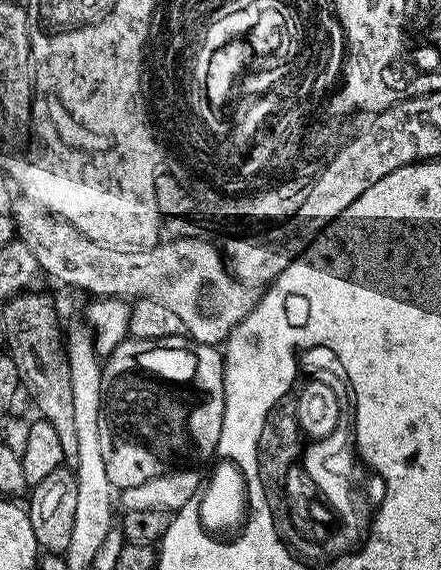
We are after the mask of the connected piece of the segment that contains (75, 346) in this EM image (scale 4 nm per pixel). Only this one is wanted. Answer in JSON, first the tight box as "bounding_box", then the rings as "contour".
{"bounding_box":[66,327,114,546],"contour":[[[87,327],[76,328],[66,336],[66,355],[70,366],[70,391],[74,394],[74,435],[78,437],[78,462],[74,466],[78,486],[78,506],[75,507],[73,533],[70,544],[98,544],[103,546],[112,524],[114,489],[108,477],[106,462],[102,459],[100,433],[100,403],[104,393],[102,357],[96,350],[96,341]]]}

